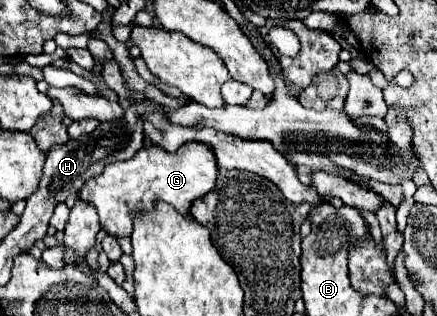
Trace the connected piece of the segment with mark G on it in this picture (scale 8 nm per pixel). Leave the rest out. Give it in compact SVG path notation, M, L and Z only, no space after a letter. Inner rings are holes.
M187 143L175 153L167 153L161 147L149 145L139 149L127 161L109 163L103 173L85 181L79 189L79 199L91 203L97 209L101 229L113 237L131 237L133 217L141 211L149 211L155 201L165 201L173 205L179 213L189 215L189 205L193 199L207 195L217 181L215 155L207 145Z

